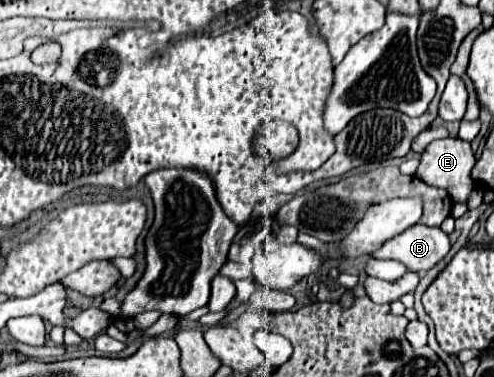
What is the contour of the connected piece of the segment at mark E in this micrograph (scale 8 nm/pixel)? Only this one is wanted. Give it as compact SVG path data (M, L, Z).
M442 138L434 140L426 146L426 150L420 156L420 166L416 170L416 176L428 182L430 186L444 188L458 204L466 204L470 192L474 190L476 182L472 180L472 166L476 164L475 154L470 150L468 142L462 142L460 138Z

